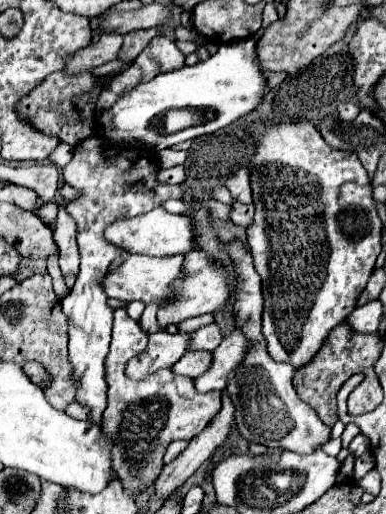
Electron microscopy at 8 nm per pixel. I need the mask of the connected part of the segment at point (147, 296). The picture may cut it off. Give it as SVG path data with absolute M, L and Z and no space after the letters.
M129 255L125 263L121 263L115 271L107 273L101 281L103 291L111 299L119 301L145 301L149 303L151 299L155 303L163 303L165 297L169 295L169 283L173 283L175 277L181 275L181 263L183 255L173 255L173 257L149 257L149 255Z

